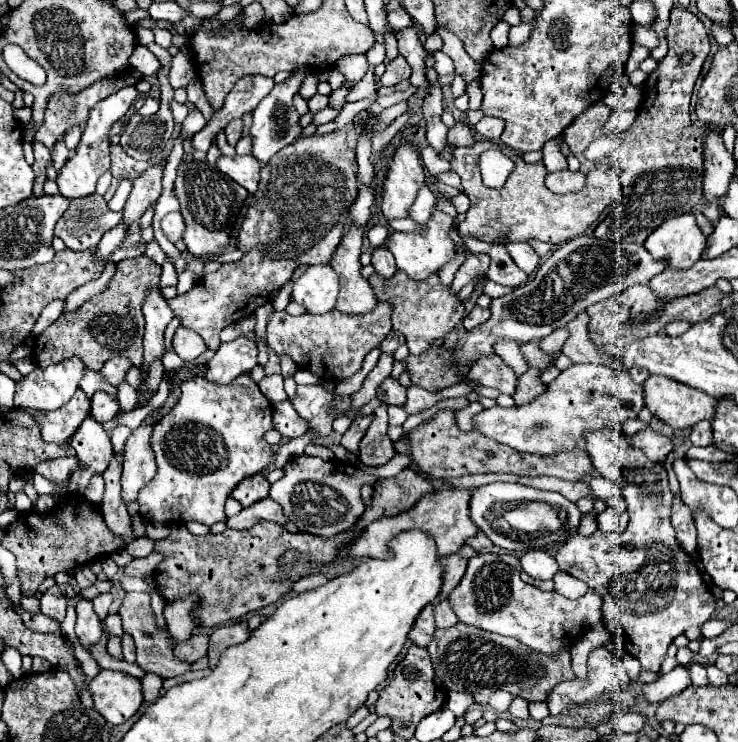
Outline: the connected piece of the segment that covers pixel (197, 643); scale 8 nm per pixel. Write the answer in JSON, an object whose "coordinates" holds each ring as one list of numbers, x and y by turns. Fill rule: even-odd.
{"coordinates":[[194,635,194,637,190,637,188,641,176,645,176,651,174,651,176,659,186,661,186,663,194,663,194,661,206,657,208,639,210,639,208,635]]}

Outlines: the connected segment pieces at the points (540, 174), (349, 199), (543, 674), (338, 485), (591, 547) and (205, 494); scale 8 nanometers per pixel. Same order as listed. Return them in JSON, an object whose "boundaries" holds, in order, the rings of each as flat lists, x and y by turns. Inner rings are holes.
{"boundaries":[[[476,141,472,147,456,147,452,159,452,171,460,175,464,185,464,195,470,199,470,209,466,213,466,219,460,223,458,233,460,237,472,235,488,243,496,239,502,239,504,243,540,239,552,245,560,245,568,239,582,235,598,219,598,215,616,199,616,193,610,185,610,177,600,169,594,169,586,175,586,185,580,193,556,195,548,191,548,187,544,185,546,167,542,161,526,163,514,149,494,141],[486,149,500,149,516,161,516,169,510,173,502,189,484,187,484,183,480,181,478,155]],[[334,131,334,133,324,133,324,135,310,135,302,137,296,143,284,147,274,159,270,159,262,169,260,169,260,181,258,189,252,195,248,203,246,217,242,221,242,227,238,231,238,249,244,251,244,257,236,263,222,265,218,271,208,273,202,277,186,295,174,297,168,301,168,305,174,309,176,317,180,317,182,327,194,329,209,349,216,351,218,347,218,335,224,327,236,323,242,317,252,315,260,305,270,301,270,293,280,289,286,281,292,279,294,271,300,265,318,265,318,263,330,263,332,253,336,251,350,205,358,197,358,187,356,187,356,151,352,143,348,141,346,131]],[[456,623,450,629,436,629,428,653,434,671,446,689,466,691,480,705,486,705,496,689,504,689,526,701,544,701,554,685,574,679,568,647,560,649,556,655,544,655,512,637,500,637,464,623]],[[300,455,300,457,296,457,296,459,292,459,284,465,282,479,278,479,276,483,270,485,270,497,284,509,286,519,292,521,300,531,312,533,312,535,318,535,318,537,330,537,330,535,338,535,340,531,348,531,356,523,360,513,364,513,364,509,366,509,366,505,362,503,362,497,360,497,360,487,364,483,374,485,376,481,378,481,378,477,364,475,352,463,342,463,342,461,326,463,320,457]],[[612,423,598,431,586,431,586,451,590,453,598,473,610,481,616,481,626,497,628,503,628,531,618,535,606,535,602,531,594,531,590,537,574,535,570,537,554,555,562,573,582,579,588,587,602,597,602,617,604,625,612,631,612,637,620,641,620,645,636,657,644,671,658,673,660,665,666,657,670,643,682,635,688,627,702,627,716,609,716,599,710,593,706,581,702,579,700,571,696,569,694,561,688,553,678,545,676,531,670,523,670,507,672,507,672,491,668,487,668,475,664,469,654,469,660,463,654,463,646,457,644,451,634,449,630,445,630,437,624,435,622,427]],[[238,375,230,385,218,385,218,383,212,383,208,381,206,377,194,377,190,381,184,381,182,383,182,397,178,401,178,405,168,413,164,415,164,419,160,419,152,431,152,449,154,449,154,455,156,455,156,475,154,479,140,489,138,493,138,503,140,503,140,515,144,521,150,521,150,523,188,523,188,521,200,521,204,525,214,525,216,521,224,521,226,515,224,515,224,503,228,499,228,495,232,493,232,489,246,477,254,475,254,473,260,473,264,471,272,459,274,459,274,453,272,453,272,447,262,439,262,435,266,431,272,429,272,405,268,403,268,399,262,395,262,391,258,389,258,385,252,381,250,375]]]}

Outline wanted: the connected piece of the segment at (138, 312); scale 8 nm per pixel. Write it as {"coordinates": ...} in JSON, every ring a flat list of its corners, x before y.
{"coordinates":[[146,255,124,259,118,263,114,277,108,287,88,299,76,313,60,315,42,335,34,341,34,363,48,367,68,357,80,357,88,369,100,369,106,359,112,359,112,351,120,351,132,361,134,367,142,367,142,337,144,337,144,315,142,303,148,287,160,283,162,269]]}

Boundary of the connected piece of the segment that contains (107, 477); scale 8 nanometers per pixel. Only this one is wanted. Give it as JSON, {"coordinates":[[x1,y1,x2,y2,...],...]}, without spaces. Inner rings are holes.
{"coordinates":[[114,453,112,463,102,473,102,479,106,483,104,499,100,503,102,515,106,525,118,533,126,543,132,541,132,527,130,527,130,515,126,511,126,505,120,495,120,475,122,475,122,455]]}

